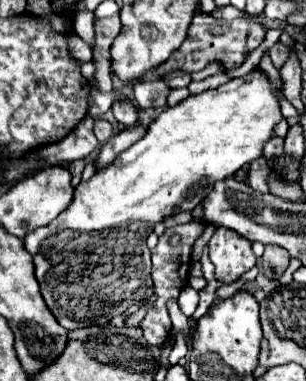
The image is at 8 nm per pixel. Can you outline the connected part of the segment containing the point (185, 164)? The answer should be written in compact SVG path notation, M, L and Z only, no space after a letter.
M260 68L252 70L250 74L246 76L240 76L240 78L232 78L228 80L226 84L214 88L214 90L204 90L202 94L196 94L196 96L188 96L184 98L182 102L178 102L176 106L172 108L166 108L150 126L148 126L148 132L144 134L144 138L140 138L136 144L132 144L128 150L124 150L116 160L114 164L110 164L108 168L102 168L100 172L96 172L88 182L80 182L76 186L76 194L74 194L74 200L70 202L70 206L56 218L52 220L52 224L44 226L44 228L38 228L34 232L30 232L26 238L24 238L24 246L26 250L32 254L32 260L34 260L34 268L36 268L36 278L38 278L38 284L40 284L40 294L48 306L48 310L54 314L54 318L58 320L60 326L64 326L66 330L72 330L72 328L84 328L84 326L104 326L108 324L110 318L114 316L120 316L122 312L126 312L134 302L138 300L128 300L128 298L142 298L146 294L146 290L152 286L152 276L150 276L150 250L146 246L146 236L152 232L152 224L160 222L164 216L170 216L174 208L180 208L182 212L186 210L192 210L200 204L200 200L204 200L204 196L208 196L208 192L212 192L212 184L218 182L218 180L224 180L224 178L230 178L236 170L240 170L242 166L258 160L262 154L264 154L264 144L272 138L274 134L274 126L282 120L282 112L280 112L280 102L284 98L284 90L274 90L272 88L272 82L268 78L266 72L262 72Z

